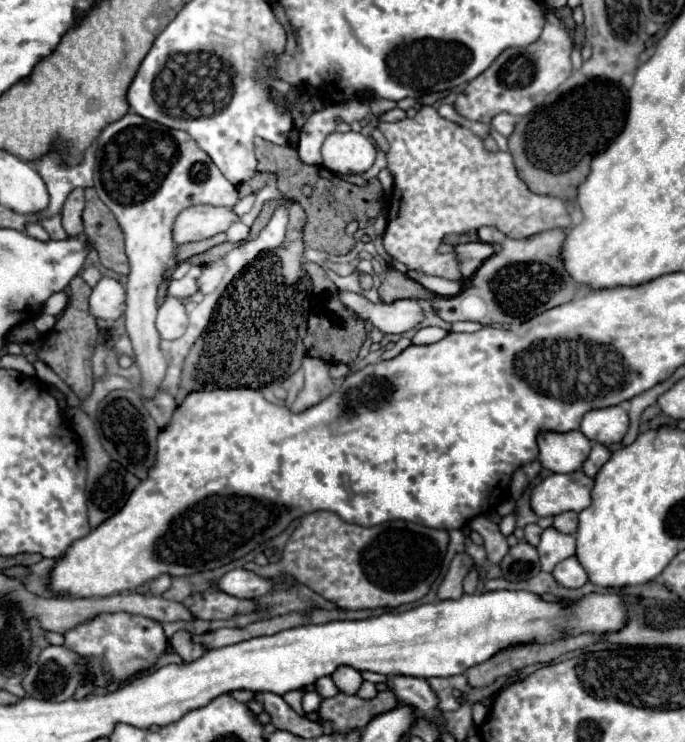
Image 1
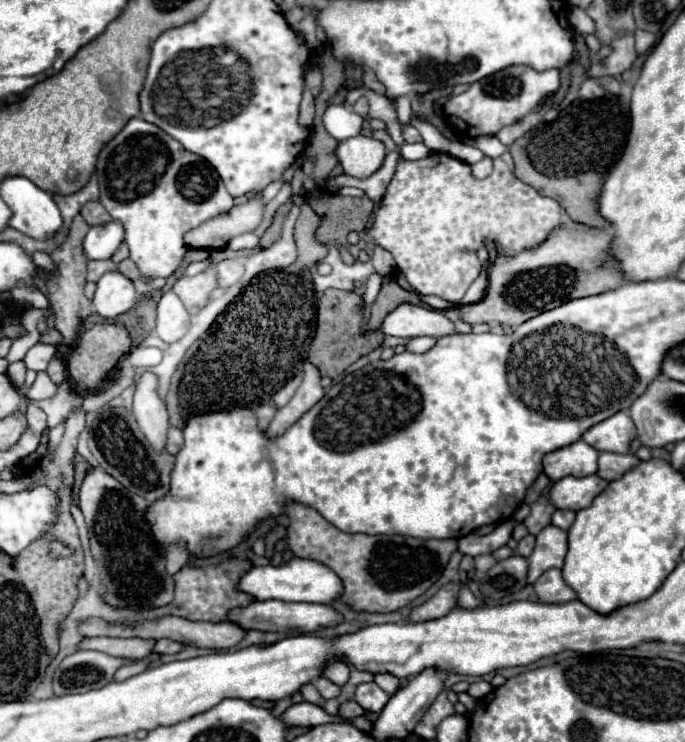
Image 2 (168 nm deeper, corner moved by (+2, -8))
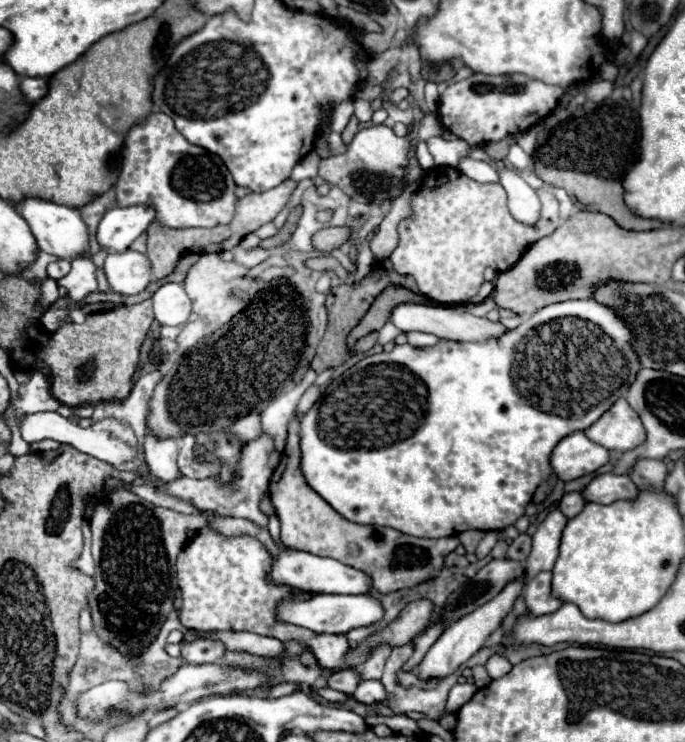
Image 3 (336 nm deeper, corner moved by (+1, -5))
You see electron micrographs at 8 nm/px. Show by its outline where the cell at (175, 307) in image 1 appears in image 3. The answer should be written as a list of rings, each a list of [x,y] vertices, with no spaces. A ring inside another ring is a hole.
[[[165,283],[153,295],[153,311],[161,325],[181,325],[189,321],[191,299],[187,297],[183,285]]]

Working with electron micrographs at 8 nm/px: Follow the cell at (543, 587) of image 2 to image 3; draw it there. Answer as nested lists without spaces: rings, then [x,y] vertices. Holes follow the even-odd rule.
[[[541,571],[533,579],[529,579],[527,587],[527,611],[533,617],[553,613],[561,607],[561,601],[551,597],[551,573]]]

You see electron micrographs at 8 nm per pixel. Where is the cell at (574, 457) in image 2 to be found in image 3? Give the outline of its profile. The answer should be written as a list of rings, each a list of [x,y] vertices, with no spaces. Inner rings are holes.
[[[575,431],[557,443],[551,455],[551,465],[561,481],[573,481],[597,473],[605,463],[609,463],[609,459],[609,451],[589,441],[583,431]]]

